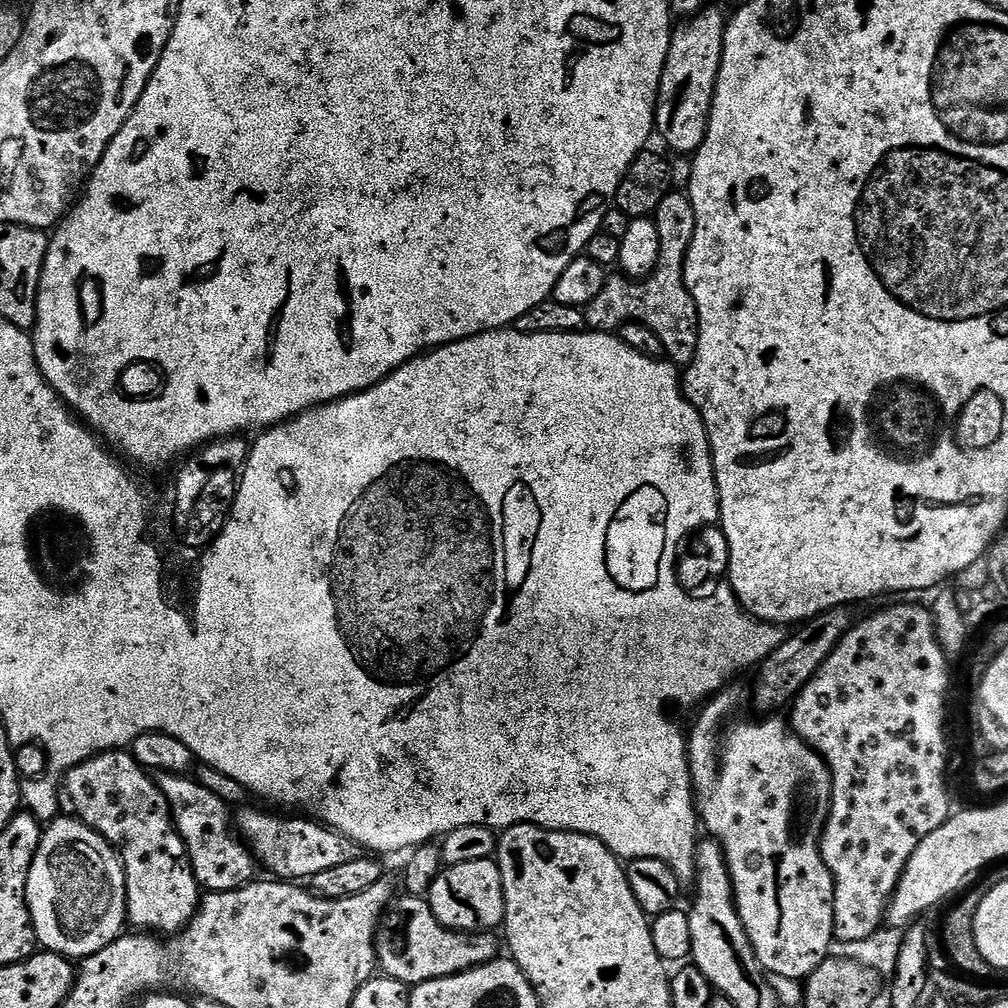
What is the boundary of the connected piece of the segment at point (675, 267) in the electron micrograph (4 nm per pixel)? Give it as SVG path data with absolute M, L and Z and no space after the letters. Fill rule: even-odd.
M673 190L666 198L662 198L662 206L658 206L654 219L660 235L660 253L654 271L644 280L629 280L623 274L609 275L601 292L594 298L594 302L590 302L584 307L584 322L593 332L615 333L623 324L630 322L650 326L650 330L654 330L654 334L658 334L658 338L662 338L664 356L677 366L687 366L692 363L692 359L696 356L698 334L700 333L698 310L694 306L694 298L684 281L686 254L690 250L690 242L694 238L694 230L696 229L694 206L687 194L683 191Z

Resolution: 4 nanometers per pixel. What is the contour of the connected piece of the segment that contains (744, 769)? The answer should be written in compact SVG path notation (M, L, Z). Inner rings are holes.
M728 686L711 697L695 713L696 721L686 732L688 742L688 765L692 775L692 791L695 803L698 805L698 820L708 831L707 835L719 844L724 852L724 861L728 867L728 873L732 879L732 897L736 899L736 909L740 915L742 926L752 943L752 949L756 955L761 969L765 973L780 974L785 978L803 981L809 977L815 968L830 955L834 941L834 898L836 897L836 882L832 879L830 870L820 853L820 834L824 830L824 823L828 820L828 811L832 805L832 771L822 757L810 747L806 741L796 732L792 731L791 723L787 719L779 720L780 716L773 714L767 718L753 718L744 720L741 724L732 724L724 732L728 724L728 716L736 712L740 704L740 692L736 686Z

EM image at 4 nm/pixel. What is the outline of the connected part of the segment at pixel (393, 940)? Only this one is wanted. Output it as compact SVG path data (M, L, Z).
M407 894L401 897L387 909L376 933L376 959L383 975L415 986L425 984L427 980L457 976L460 972L497 959L499 952L496 951L502 948L502 944L492 937L495 935L491 931L456 932L452 928L443 928L427 899L413 898Z

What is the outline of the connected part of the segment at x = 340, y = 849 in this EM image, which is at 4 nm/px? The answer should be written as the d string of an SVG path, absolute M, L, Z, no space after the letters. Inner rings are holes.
M241 807L235 813L235 831L242 837L259 867L263 871L265 868L268 871L265 873L281 882L308 882L314 874L322 874L322 870L331 870L333 866L354 862L362 855L359 844L311 818L283 820L280 816L267 816L252 807Z

